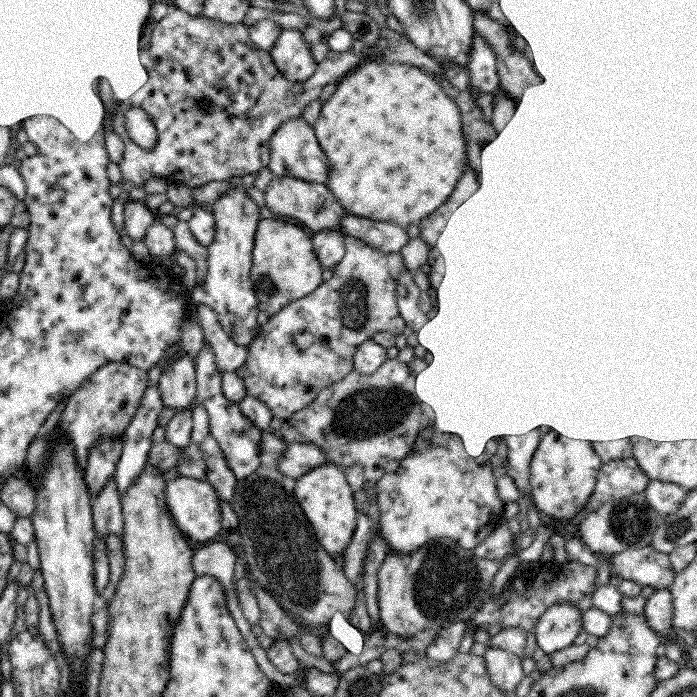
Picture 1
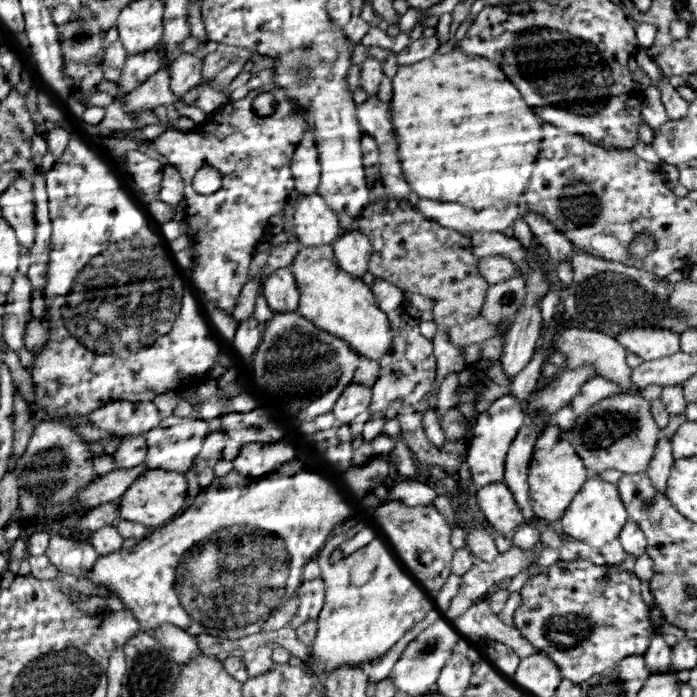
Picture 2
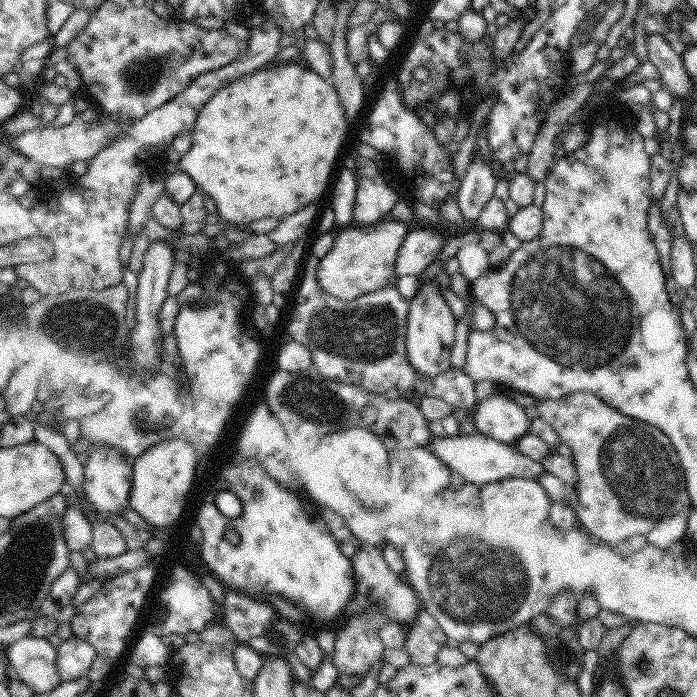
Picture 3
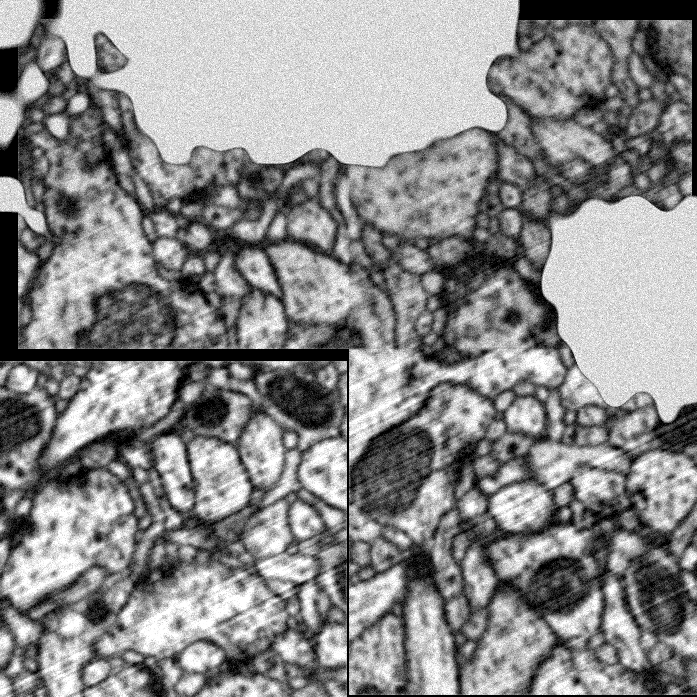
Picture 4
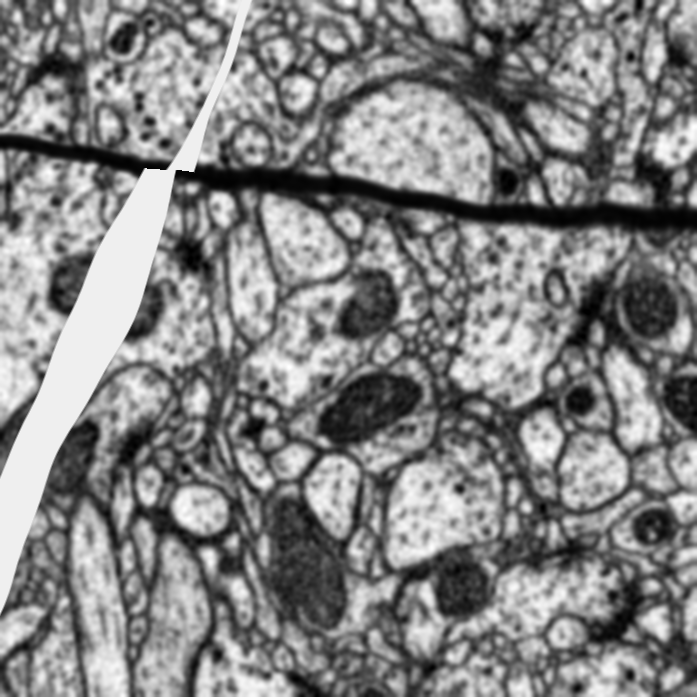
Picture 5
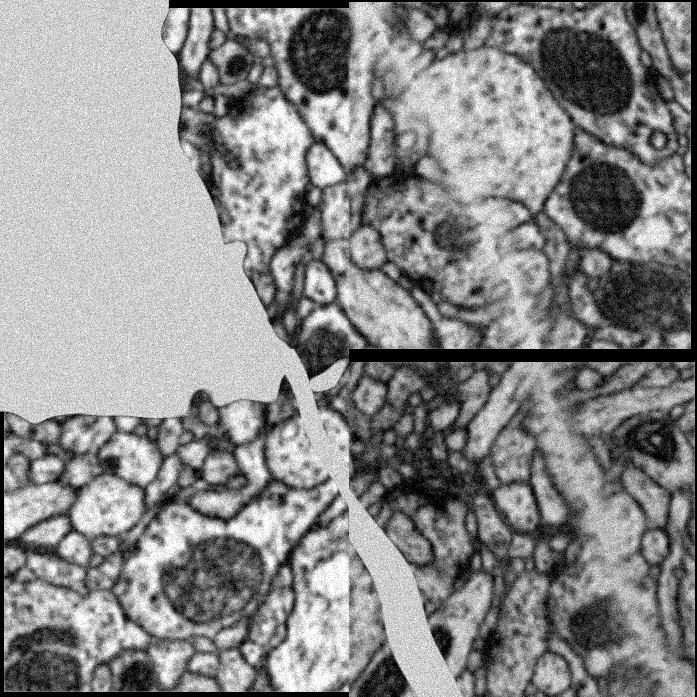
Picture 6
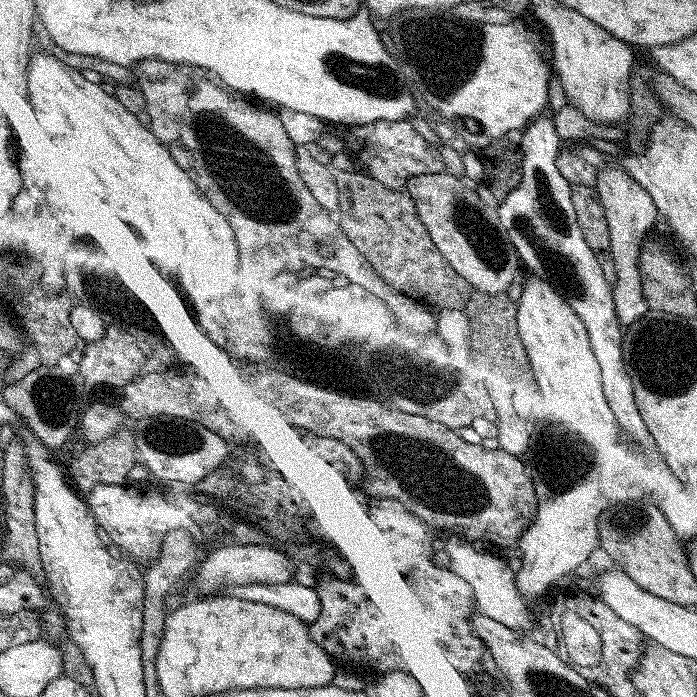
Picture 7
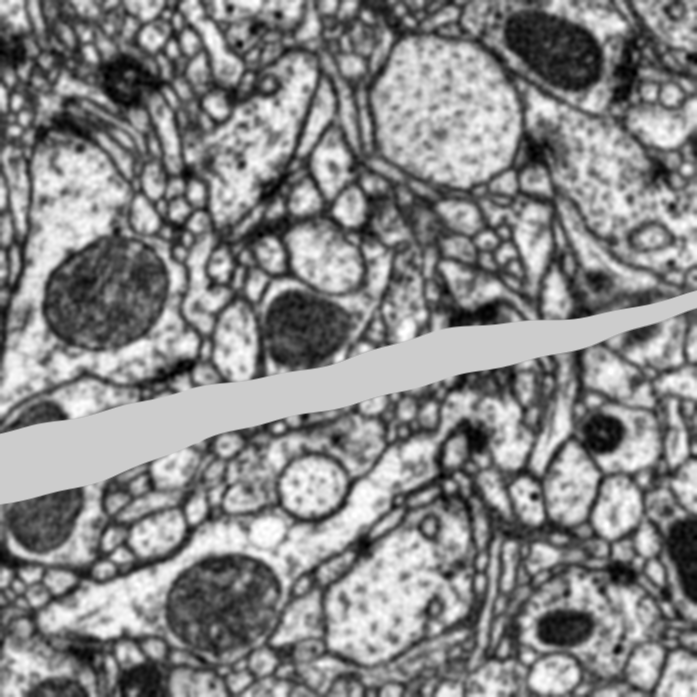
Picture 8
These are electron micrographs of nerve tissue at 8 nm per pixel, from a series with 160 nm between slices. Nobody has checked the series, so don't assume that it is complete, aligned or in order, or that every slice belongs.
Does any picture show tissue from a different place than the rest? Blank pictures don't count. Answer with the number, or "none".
7

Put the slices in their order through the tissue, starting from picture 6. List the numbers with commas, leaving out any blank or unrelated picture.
6, 2, 8, 3, 4, 5, 1

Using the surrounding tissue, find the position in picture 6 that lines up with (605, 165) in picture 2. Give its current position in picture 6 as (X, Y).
(622, 163)

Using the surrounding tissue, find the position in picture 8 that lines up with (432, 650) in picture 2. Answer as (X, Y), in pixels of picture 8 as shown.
(429, 678)

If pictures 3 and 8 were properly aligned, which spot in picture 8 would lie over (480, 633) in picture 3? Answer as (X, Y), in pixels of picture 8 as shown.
(218, 649)

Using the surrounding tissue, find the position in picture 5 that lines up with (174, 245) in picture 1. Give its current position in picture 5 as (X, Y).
(190, 227)

